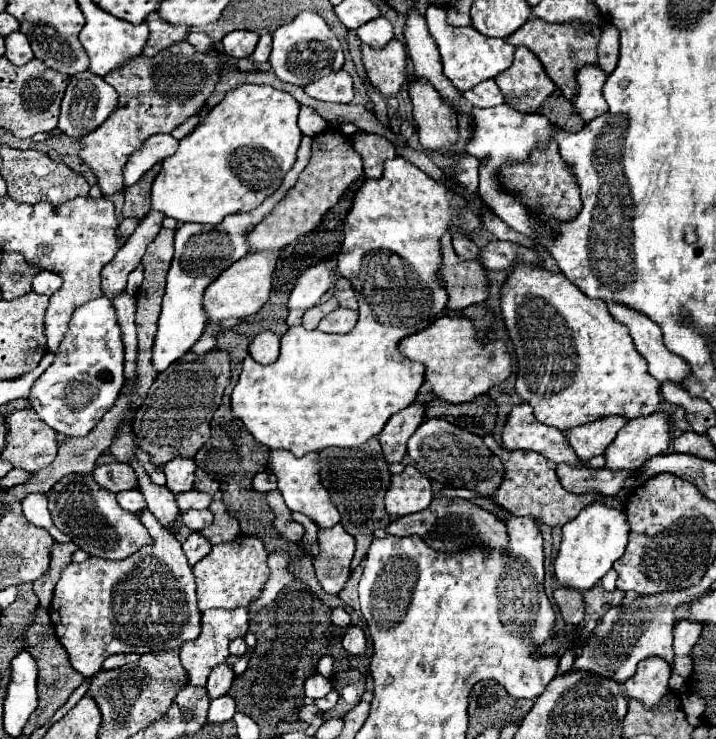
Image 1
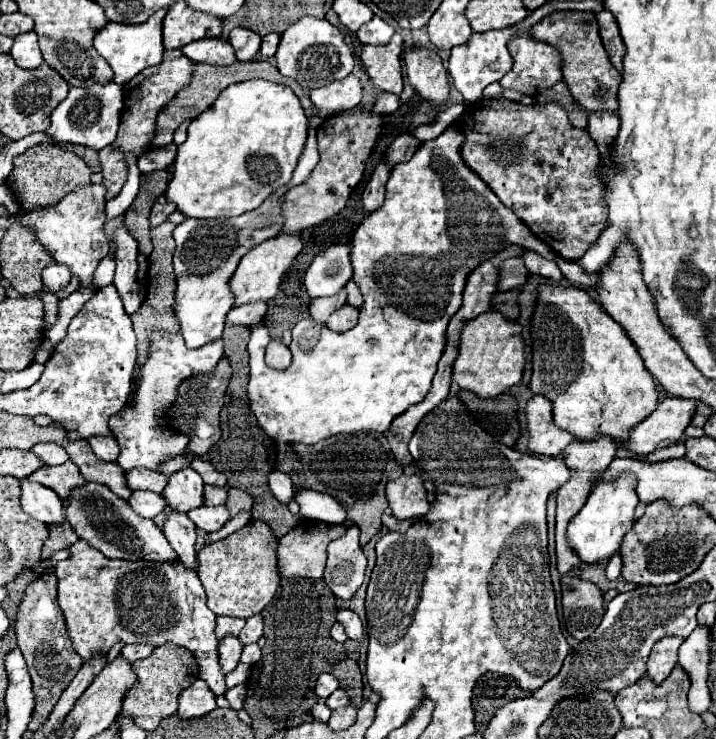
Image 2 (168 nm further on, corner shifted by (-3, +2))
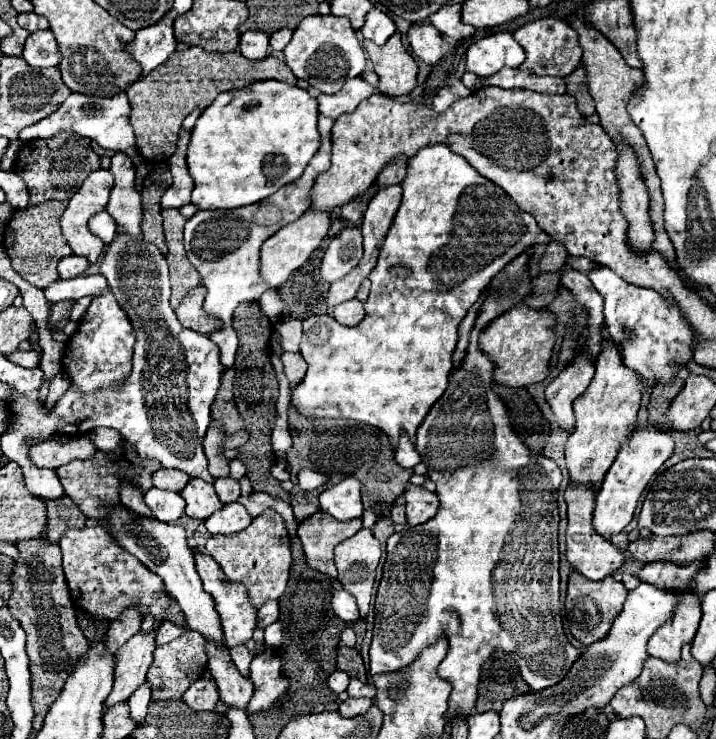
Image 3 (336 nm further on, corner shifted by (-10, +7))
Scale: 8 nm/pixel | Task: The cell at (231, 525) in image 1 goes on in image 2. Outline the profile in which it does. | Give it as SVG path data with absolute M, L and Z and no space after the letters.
M228 489L226 507L230 511L230 517L234 517L242 511L250 511L252 509L252 497L246 491L240 491L240 489Z

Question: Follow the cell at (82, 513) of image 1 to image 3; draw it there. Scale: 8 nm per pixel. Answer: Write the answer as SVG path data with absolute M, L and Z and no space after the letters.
M123 506L113 508L109 516L111 518L107 518L107 522L113 528L111 534L115 536L117 544L125 548L127 552L131 552L133 556L137 556L151 572L155 572L165 582L165 590L177 600L185 616L187 628L203 634L205 640L211 640L215 646L227 648L227 644L223 644L223 630L219 624L219 614L215 612L213 598L207 596L207 592L203 590L201 578L195 570L193 550L187 546L187 534L183 526L173 526L173 524L165 524L153 518L143 518L139 514L129 512Z

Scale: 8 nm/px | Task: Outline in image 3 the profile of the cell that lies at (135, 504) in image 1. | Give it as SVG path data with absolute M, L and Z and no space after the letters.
M151 488L145 494L145 504L161 522L175 522L185 514L185 500L171 490Z

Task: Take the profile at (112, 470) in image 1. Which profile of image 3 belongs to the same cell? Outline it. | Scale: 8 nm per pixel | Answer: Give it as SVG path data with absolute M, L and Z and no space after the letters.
M161 468L153 474L153 486L173 490L173 492L179 492L187 484L187 480L189 480L189 476L185 472L179 472L179 470Z

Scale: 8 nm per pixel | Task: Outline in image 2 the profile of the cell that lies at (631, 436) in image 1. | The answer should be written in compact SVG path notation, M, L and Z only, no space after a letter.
M666 397L652 415L648 415L640 425L630 429L628 439L620 445L638 457L650 455L656 449L670 447L684 437L684 429L696 411L696 401Z

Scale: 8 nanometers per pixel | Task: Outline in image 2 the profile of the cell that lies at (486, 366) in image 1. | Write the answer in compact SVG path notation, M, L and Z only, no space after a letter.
M488 311L472 321L466 321L460 333L458 355L452 363L452 383L482 399L496 397L516 385L524 371L524 343L520 333L522 327L518 323L504 319L496 311Z

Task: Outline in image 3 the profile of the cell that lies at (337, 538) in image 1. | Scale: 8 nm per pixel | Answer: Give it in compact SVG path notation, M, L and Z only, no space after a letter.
M361 528L355 536L343 540L335 548L335 564L339 582L357 598L361 618L369 614L369 602L375 582L375 568L381 558L381 544L371 530Z

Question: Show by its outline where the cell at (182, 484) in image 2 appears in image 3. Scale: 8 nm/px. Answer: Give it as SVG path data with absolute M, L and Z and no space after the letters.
M199 478L189 480L189 484L181 490L181 496L187 502L185 514L195 520L207 520L207 516L211 516L213 512L223 508L221 500L215 494L213 484L199 480Z

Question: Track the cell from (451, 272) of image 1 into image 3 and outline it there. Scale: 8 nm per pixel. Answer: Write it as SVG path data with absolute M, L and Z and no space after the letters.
M551 242L541 258L541 272L559 272L561 266L565 266L569 258L569 252L565 252L563 242Z

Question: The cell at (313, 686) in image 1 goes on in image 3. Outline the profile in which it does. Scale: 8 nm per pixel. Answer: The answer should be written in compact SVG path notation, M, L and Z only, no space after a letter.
M335 670L331 676L329 676L329 688L335 692L335 694L341 694L347 690L347 684L349 684L349 676L341 670Z

